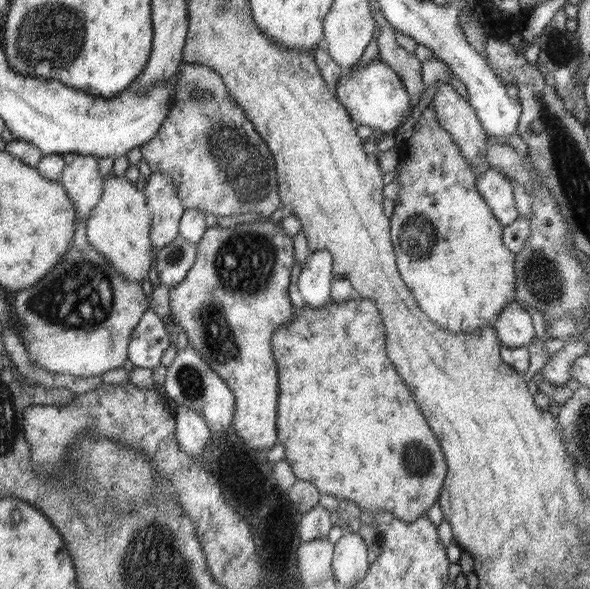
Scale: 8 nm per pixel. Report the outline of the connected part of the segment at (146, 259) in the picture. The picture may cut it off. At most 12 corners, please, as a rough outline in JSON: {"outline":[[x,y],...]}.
{"outline":[[125,175],[104,176],[87,239],[128,279],[151,265],[152,211]]}

